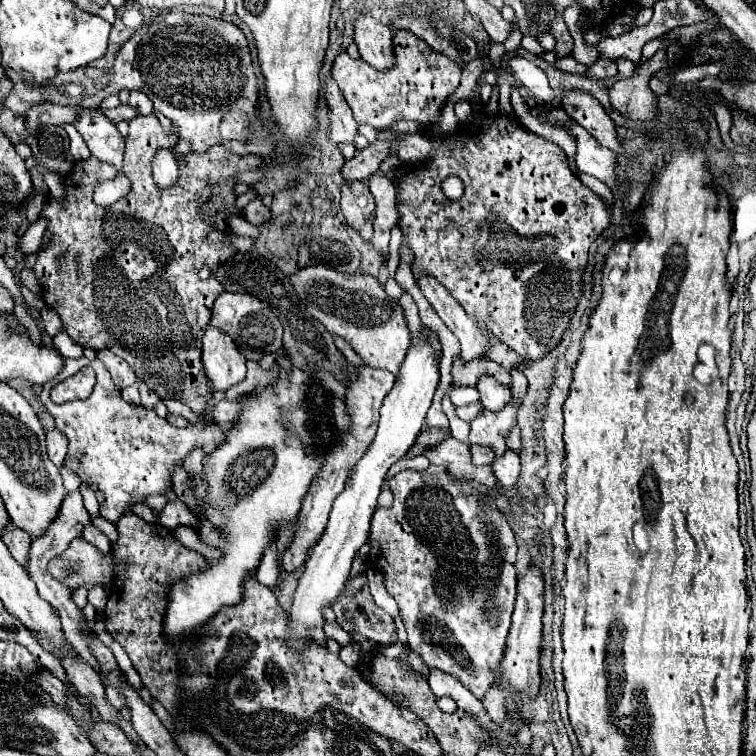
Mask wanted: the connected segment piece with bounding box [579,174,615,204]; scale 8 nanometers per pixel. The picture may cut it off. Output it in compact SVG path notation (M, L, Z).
M579 174L579 180L581 180L585 186L589 186L597 196L601 196L607 204L613 204L613 202L615 202L611 190L609 190L601 180L597 180L597 178L593 178L593 176L587 176L587 174Z

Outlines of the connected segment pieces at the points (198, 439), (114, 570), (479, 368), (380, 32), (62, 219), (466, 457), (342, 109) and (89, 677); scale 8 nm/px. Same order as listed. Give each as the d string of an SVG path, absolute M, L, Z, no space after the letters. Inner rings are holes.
M65 358L63 370L43 386L39 398L53 414L55 426L69 438L69 452L63 466L75 472L83 482L95 482L99 486L99 490L105 494L105 502L101 504L101 516L113 524L123 516L127 508L135 504L145 504L147 496L165 494L171 486L173 470L183 464L185 456L191 450L201 448L207 458L225 442L225 432L215 420L201 418L199 424L189 424L187 428L173 428L167 424L165 418L159 418L153 410L127 404L121 398L117 386L113 384L107 368L103 366L103 362L99 362L99 358ZM81 364L91 364L97 374L93 394L85 400L53 404L49 398L49 390L61 380L75 374L77 368L81 368Z
M77 538L61 556L49 562L49 572L67 588L85 586L91 590L91 586L109 586L115 574L119 574L119 566L115 566L111 552L103 554L83 538ZM67 568L71 568L73 574L67 574Z
M457 354L453 366L451 366L451 374L453 374L453 380L451 380L451 386L477 386L479 378L483 374L491 374L495 376L503 386L511 386L511 374L495 364L493 360L485 360L485 358L475 358L467 364L463 364L461 360L461 354Z
M359 16L355 22L355 44L359 46L361 58L371 64L375 70L391 70L395 66L395 56L393 56L393 32L389 26L373 20L371 16Z
M155 114L137 116L129 124L129 130L123 174L131 180L131 192L111 206L95 204L95 186L115 178L117 170L93 156L75 162L71 174L65 176L67 204L59 206L51 196L45 202L43 216L47 218L47 228L53 232L53 242L39 252L33 270L43 286L45 304L59 314L65 332L77 344L83 348L91 346L93 350L111 348L133 368L139 380L145 380L157 392L159 398L181 400L195 414L203 414L207 402L213 398L213 390L201 362L201 338L209 326L213 302L223 292L223 286L215 278L215 270L237 252L231 244L233 234L229 232L227 220L229 216L243 216L243 210L235 204L233 178L239 172L259 168L263 158L255 154L237 156L223 146L213 146L203 154L189 152L183 156L179 180L169 188L159 188L151 174L151 162L159 148L175 148L179 136L165 132ZM203 266L211 268L207 280L199 278Z
M447 438L441 444L437 444L435 448L427 450L425 456L429 458L431 464L439 464L439 466L445 466L447 470L451 470L451 474L455 478L475 480L487 488L499 486L499 480L495 478L491 466L473 466L471 464L471 450L469 450L469 444L465 444L465 442Z
M331 72L327 74L325 98L329 104L329 140L331 142L353 142L357 134L357 122L353 120L351 108L347 106L343 94L337 90Z
M69 656L67 658L61 658L61 664L63 668L67 670L67 676L69 680L75 684L75 688L79 690L81 696L85 696L99 712L99 716L105 720L105 722L113 722L113 724L119 724L119 728L123 730L123 734L143 746L143 740L135 734L133 726L131 726L131 720L123 720L119 710L113 708L109 702L107 702L107 696L105 696L105 686L99 678L99 674L81 658L81 656Z

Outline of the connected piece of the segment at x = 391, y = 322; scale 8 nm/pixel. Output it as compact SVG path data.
M307 266L291 274L289 280L309 314L331 334L345 338L367 366L399 374L401 360L409 350L409 330L397 300L385 294L377 278L369 274L341 274L325 266Z

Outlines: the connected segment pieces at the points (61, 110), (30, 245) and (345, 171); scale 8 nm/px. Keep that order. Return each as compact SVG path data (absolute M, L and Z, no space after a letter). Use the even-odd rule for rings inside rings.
M43 102L43 104L39 104L27 112L27 130L33 132L41 124L47 124L47 126L73 124L75 118L79 118L79 114L83 110L85 108L81 108L81 106L57 106L57 104Z
M39 218L37 222L31 224L31 228L25 232L23 240L21 240L21 248L31 254L31 252L37 252L37 248L41 246L41 236L45 232L45 218Z
M375 142L369 148L357 152L351 160L347 160L341 168L343 182L367 180L373 172L379 170L379 164L389 156L389 142Z

